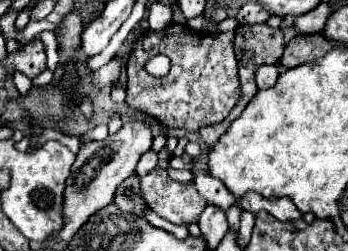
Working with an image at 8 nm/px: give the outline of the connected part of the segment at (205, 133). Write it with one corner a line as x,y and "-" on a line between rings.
259,23
259,25
239,25
235,29
235,57
237,57
237,65
239,65
239,77
241,77
241,99
237,101
237,105
231,109
231,113
221,121
221,123
215,123
215,125
209,125
209,127
201,127
199,133
201,133
201,139
211,147
219,135
225,133
225,129
229,127
229,123
233,123
233,119
237,115
241,115
241,111
245,109
245,105
253,99
253,95
257,93
257,85
255,85
255,69
259,65
275,65
281,55
283,55
283,49
285,49
285,43
283,43
283,33
281,29
271,29
269,25
265,23

